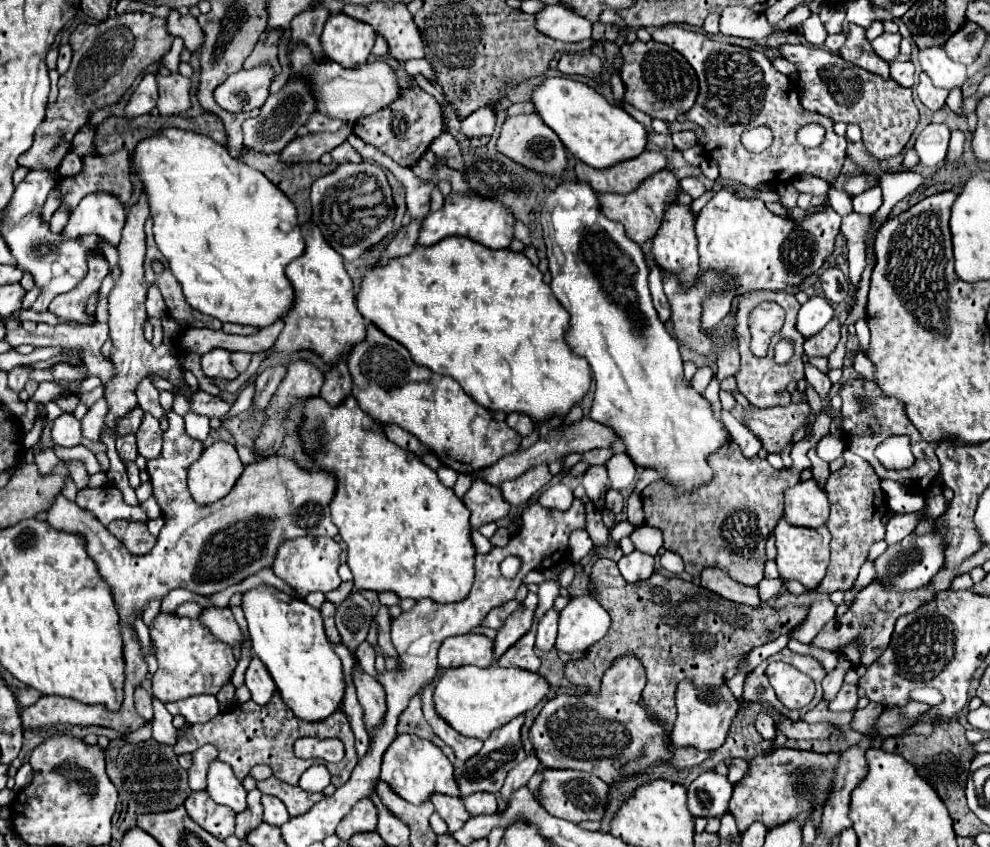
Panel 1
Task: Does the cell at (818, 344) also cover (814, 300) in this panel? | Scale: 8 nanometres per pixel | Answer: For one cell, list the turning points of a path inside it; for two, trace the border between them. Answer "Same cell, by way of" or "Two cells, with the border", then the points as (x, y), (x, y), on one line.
Two cells, with the border (806, 338), (820, 333), (821, 329), (834, 318)

